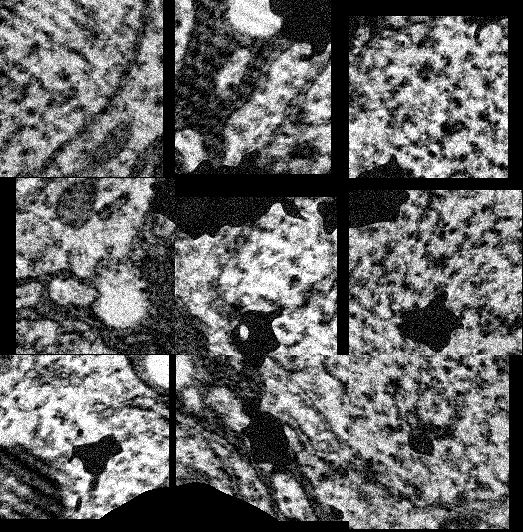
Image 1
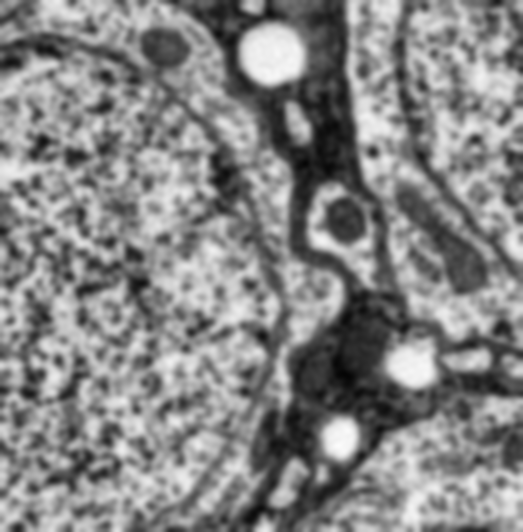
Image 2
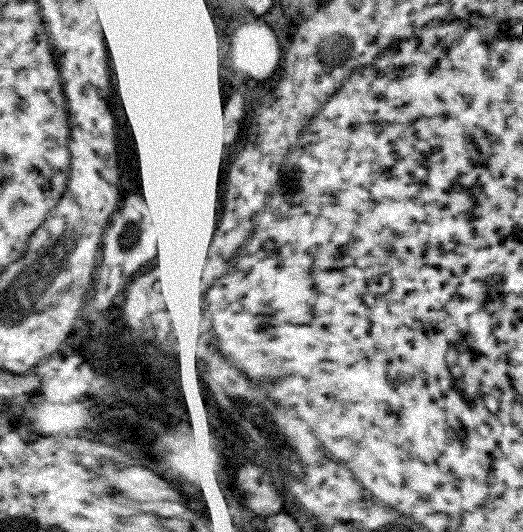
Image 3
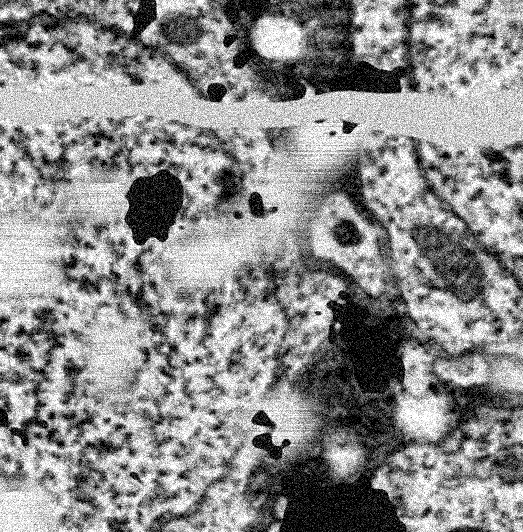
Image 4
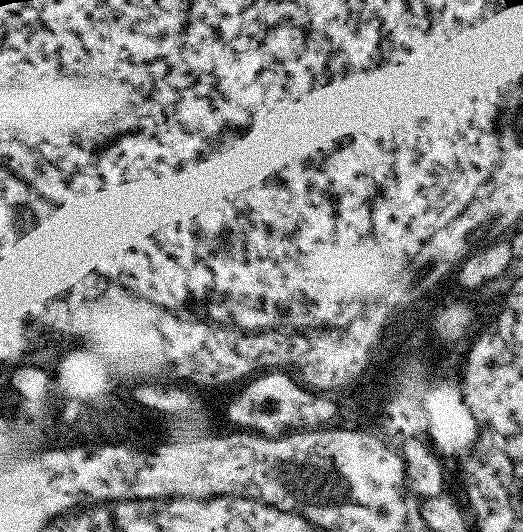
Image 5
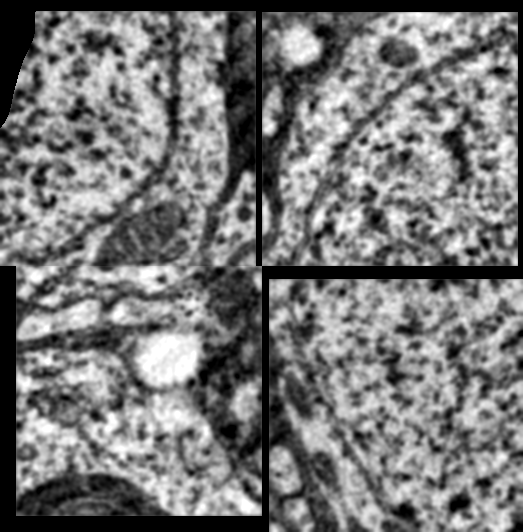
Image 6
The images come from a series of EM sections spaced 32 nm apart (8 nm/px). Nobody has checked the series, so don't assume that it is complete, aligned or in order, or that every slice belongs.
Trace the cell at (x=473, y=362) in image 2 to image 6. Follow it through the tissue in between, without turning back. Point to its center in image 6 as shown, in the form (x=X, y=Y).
(x=127, y=311)

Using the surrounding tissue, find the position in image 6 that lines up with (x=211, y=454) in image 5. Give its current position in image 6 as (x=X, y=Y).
(x=216, y=139)

